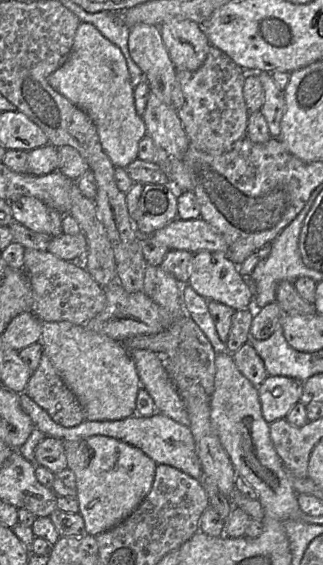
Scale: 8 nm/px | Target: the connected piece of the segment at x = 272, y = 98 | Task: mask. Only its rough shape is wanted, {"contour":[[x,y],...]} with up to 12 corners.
{"contour":[[271,73],[257,74],[264,89],[260,111],[271,136],[279,137],[285,113],[284,90]]}

